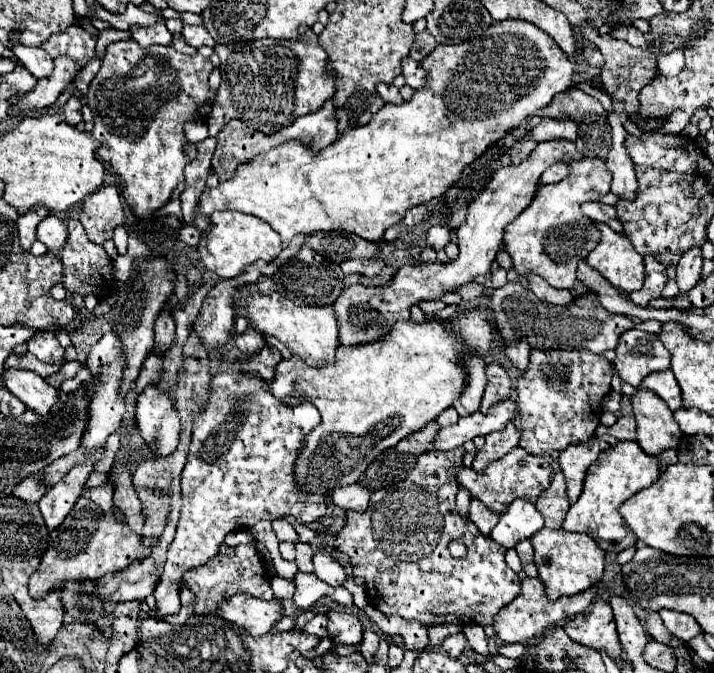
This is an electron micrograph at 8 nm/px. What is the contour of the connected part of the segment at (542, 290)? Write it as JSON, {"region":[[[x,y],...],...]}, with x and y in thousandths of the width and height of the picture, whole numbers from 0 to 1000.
{"region":[[[749,409],[741,412],[741,426],[744,426],[744,432],[746,432],[758,447],[763,447],[763,450],[769,450],[769,453],[794,456],[794,453],[800,453],[800,447],[803,447],[803,441],[800,441],[800,435],[797,435],[794,429],[777,429],[777,426],[766,423],[766,418],[761,418],[758,412],[749,412]]]}

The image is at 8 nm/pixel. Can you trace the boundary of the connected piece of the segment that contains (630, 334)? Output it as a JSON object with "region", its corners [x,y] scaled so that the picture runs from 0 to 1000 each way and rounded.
{"region":[[[884,489],[875,492],[873,501],[867,504],[867,513],[861,519],[864,530],[859,536],[867,560],[878,569],[884,569],[887,575],[892,575],[909,554],[917,551],[934,551],[940,545],[940,525],[931,519],[931,513],[923,507],[920,495],[906,495],[906,492],[895,492],[895,489]]]}

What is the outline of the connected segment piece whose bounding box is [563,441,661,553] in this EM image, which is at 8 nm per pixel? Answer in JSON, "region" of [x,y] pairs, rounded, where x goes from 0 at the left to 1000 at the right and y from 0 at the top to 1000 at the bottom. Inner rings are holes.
{"region":[[[892,655],[864,658],[859,667],[850,667],[839,676],[839,682],[822,697],[819,724],[805,750],[800,750],[789,786],[791,789],[814,789],[836,804],[845,819],[870,822],[878,813],[889,810],[889,795],[881,780],[867,765],[867,750],[887,738],[901,724],[909,724],[926,703],[926,685],[917,676],[906,676]]]}

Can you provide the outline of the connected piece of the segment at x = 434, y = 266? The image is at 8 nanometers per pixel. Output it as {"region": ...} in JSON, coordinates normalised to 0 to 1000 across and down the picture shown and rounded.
{"region":[[[763,210],[755,212],[744,233],[735,236],[730,245],[710,245],[693,254],[682,278],[657,305],[651,331],[640,340],[640,385],[626,391],[587,388],[581,394],[567,394],[553,406],[553,412],[542,423],[492,423],[475,438],[466,453],[475,477],[475,513],[508,513],[514,507],[528,507],[531,501],[539,501],[548,492],[548,483],[553,483],[553,477],[573,474],[578,453],[587,453],[590,447],[618,444],[623,435],[637,432],[651,421],[660,421],[668,409],[682,409],[688,391],[693,388],[696,367],[704,361],[707,334],[713,334],[746,299],[749,275],[761,254],[777,242],[800,242],[814,233],[817,230],[800,210]]]}

